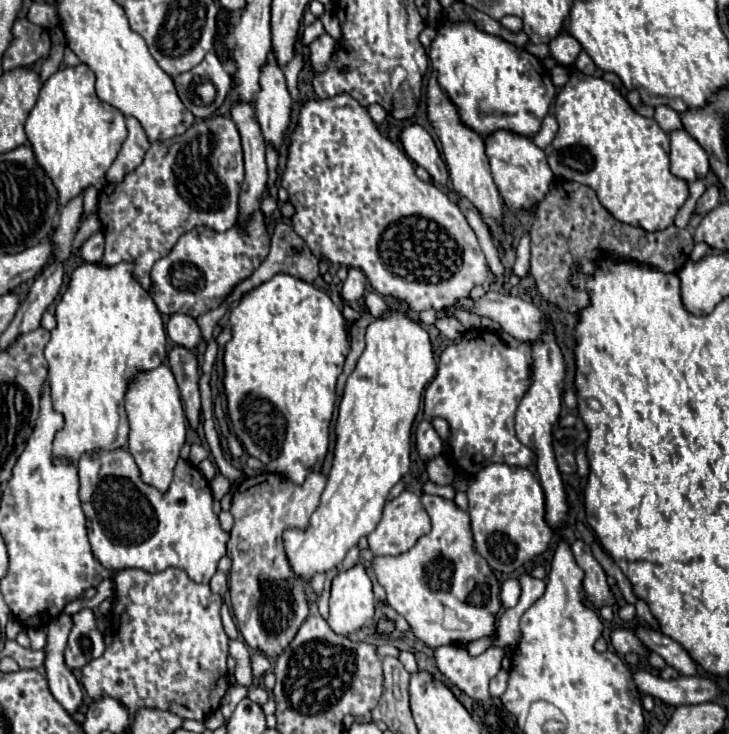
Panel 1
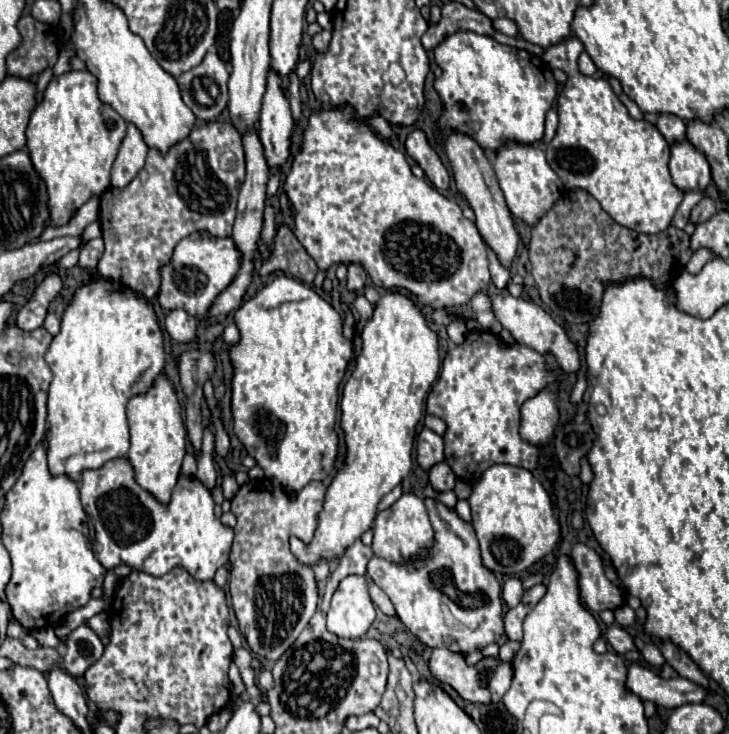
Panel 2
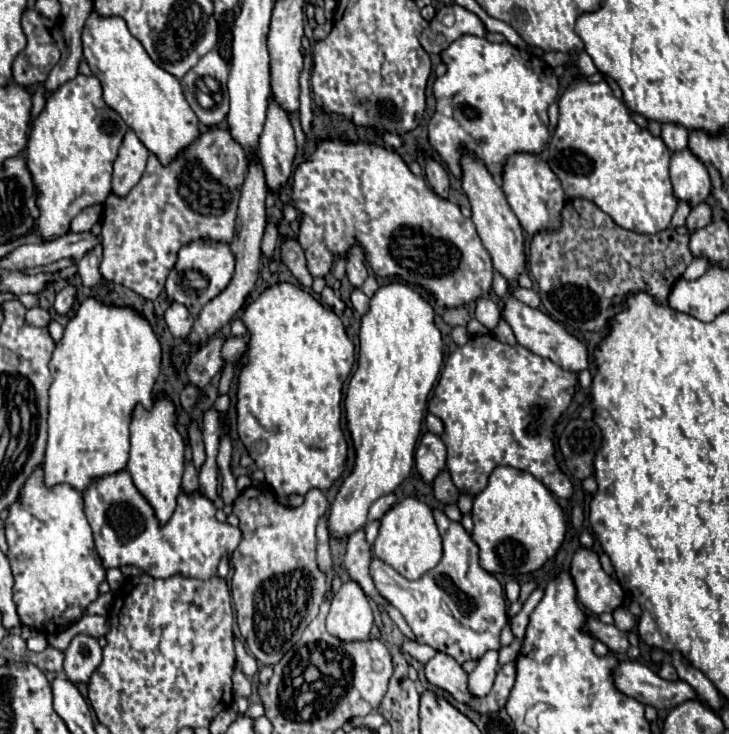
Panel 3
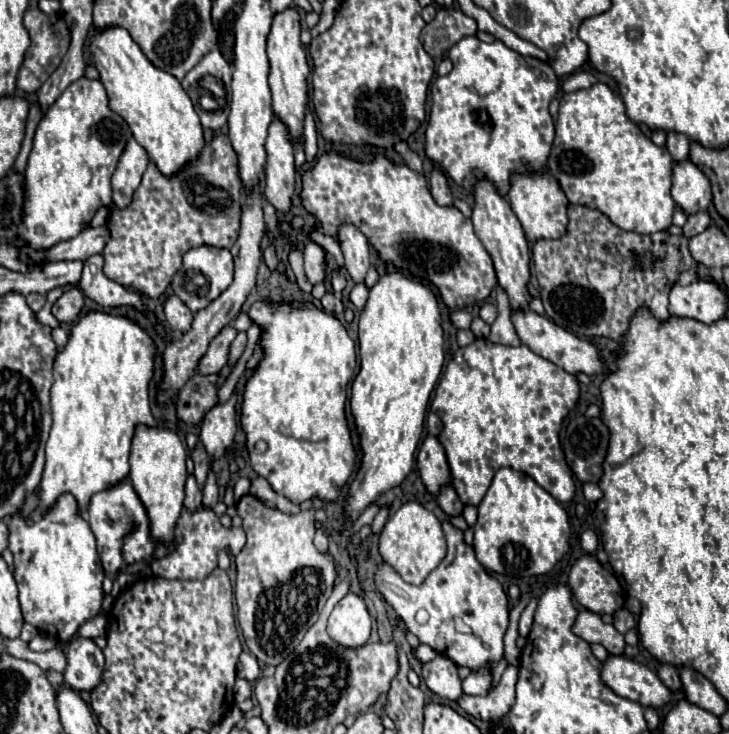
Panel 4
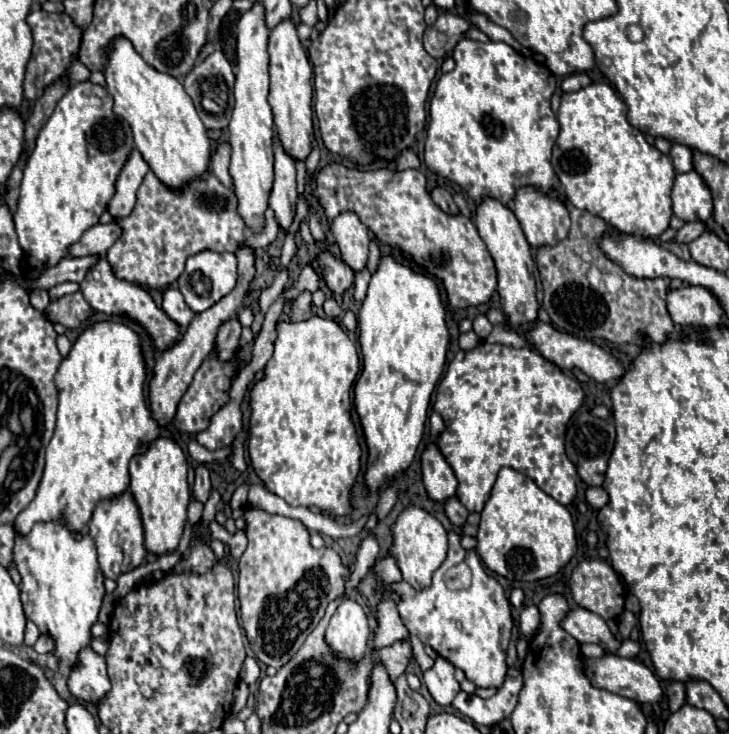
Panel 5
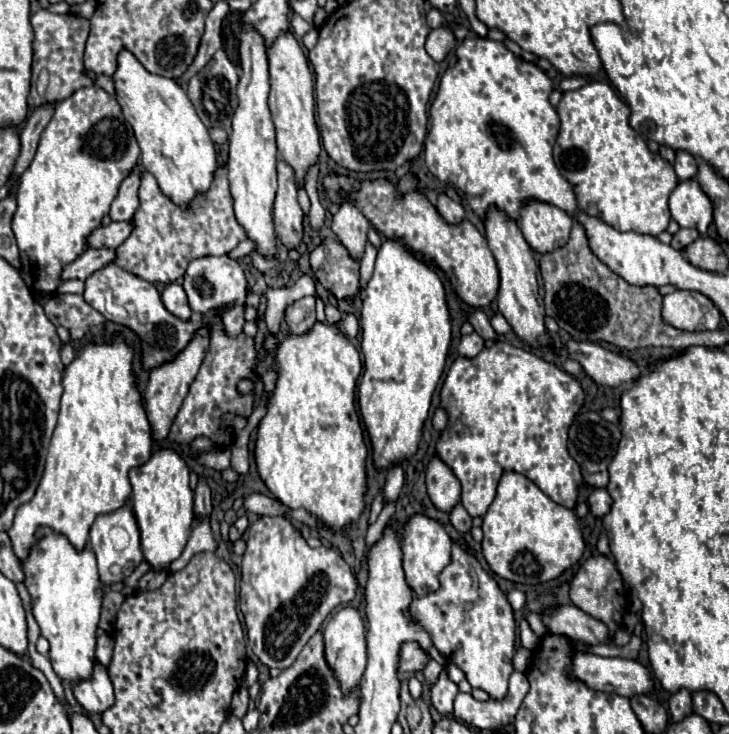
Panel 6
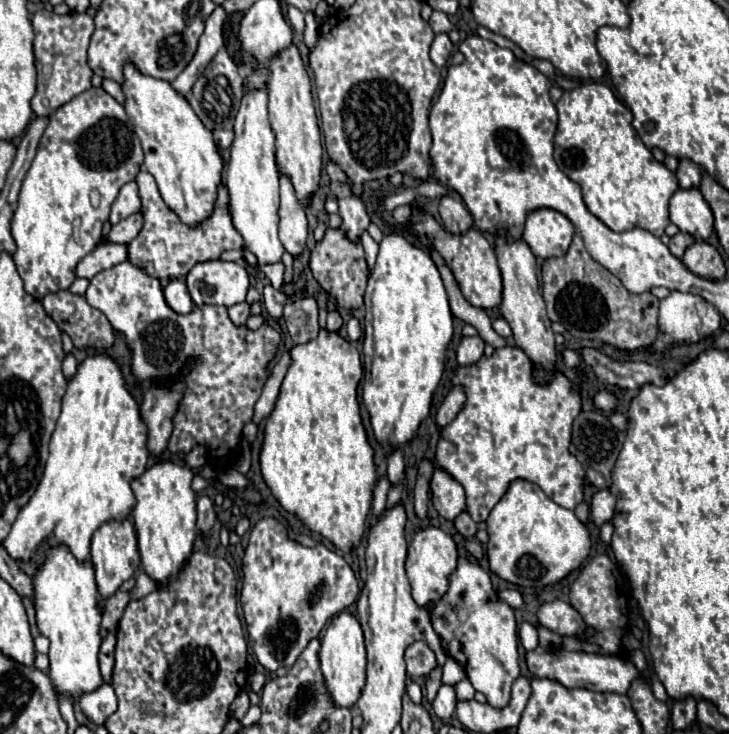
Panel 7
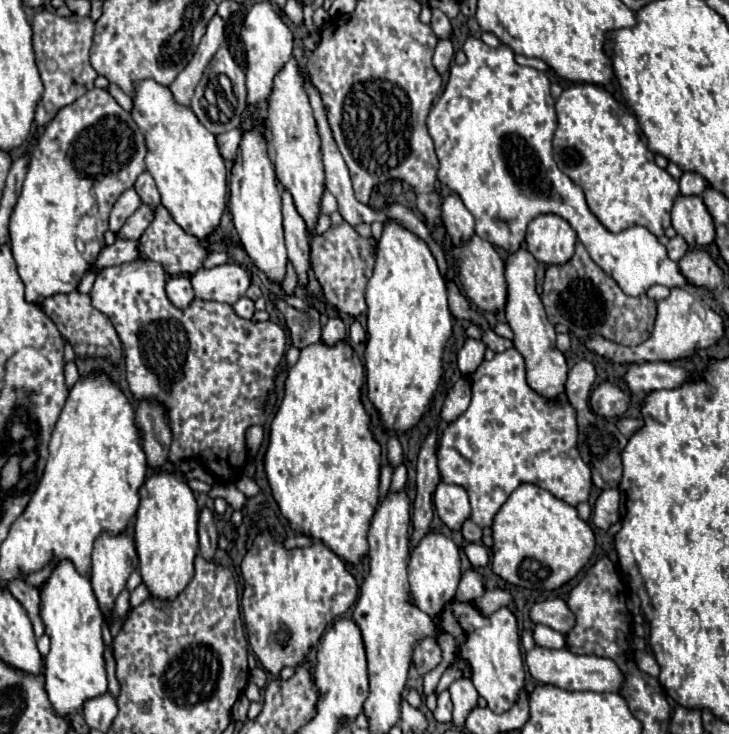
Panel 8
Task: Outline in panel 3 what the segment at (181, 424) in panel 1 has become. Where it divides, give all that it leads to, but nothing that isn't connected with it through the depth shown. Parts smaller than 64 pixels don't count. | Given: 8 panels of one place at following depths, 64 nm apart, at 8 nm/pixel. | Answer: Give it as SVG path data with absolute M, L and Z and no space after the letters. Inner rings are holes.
M158 400L150 410L136 408L130 424L130 460L128 472L134 480L134 486L154 508L154 514L160 524L166 524L174 510L178 496L182 492L182 474L184 474L184 440L174 428L174 404L172 400Z

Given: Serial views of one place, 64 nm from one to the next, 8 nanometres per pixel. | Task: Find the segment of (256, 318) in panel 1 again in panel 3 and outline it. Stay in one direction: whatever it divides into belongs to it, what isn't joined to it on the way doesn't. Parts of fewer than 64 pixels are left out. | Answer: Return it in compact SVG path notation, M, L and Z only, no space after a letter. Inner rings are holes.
M280 282L280 284L264 290L244 310L242 320L248 326L248 332L250 332L250 360L242 368L240 378L238 378L238 406L236 406L236 410L238 410L238 434L240 434L240 440L244 442L250 458L256 464L256 468L260 468L264 472L266 482L270 484L270 488L274 490L276 496L290 496L290 494L306 496L312 488L318 488L322 492L330 490L336 484L336 480L344 474L344 466L346 466L346 460L348 460L348 442L346 442L344 432L340 428L340 420L342 420L342 388L344 388L344 382L348 380L348 376L352 374L352 366L356 362L356 358L354 358L354 344L348 338L342 320L330 308L324 308L308 292L304 292L302 288L292 286L288 282Z

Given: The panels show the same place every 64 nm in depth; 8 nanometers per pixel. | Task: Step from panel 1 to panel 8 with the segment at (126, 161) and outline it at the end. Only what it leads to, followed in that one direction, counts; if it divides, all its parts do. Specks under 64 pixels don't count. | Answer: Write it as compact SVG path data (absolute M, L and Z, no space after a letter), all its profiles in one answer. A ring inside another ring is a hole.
M130 188L128 192L124 192L124 194L120 196L120 200L114 204L112 212L110 212L110 230L112 230L114 234L118 234L120 228L124 226L124 222L134 214L134 210L136 210L140 204L142 204L142 202L140 202L138 194L134 192L134 188Z

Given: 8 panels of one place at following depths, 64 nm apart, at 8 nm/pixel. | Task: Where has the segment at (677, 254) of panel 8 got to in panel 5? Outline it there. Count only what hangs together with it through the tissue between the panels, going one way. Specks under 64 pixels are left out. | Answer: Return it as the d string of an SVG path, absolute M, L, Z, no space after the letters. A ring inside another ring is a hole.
M688 222L676 232L676 242L678 244L688 244L694 238L698 238L702 232L704 232L704 226L700 222Z

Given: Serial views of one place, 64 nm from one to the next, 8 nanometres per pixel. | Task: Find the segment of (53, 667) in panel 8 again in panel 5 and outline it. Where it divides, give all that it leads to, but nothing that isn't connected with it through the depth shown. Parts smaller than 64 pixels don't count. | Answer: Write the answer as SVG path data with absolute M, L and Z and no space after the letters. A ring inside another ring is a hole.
M40 522L36 524L28 536L18 538L16 536L16 546L14 546L14 562L16 568L22 576L20 584L20 596L24 604L26 616L36 622L40 634L50 636L54 640L54 656L58 660L60 668L72 670L78 664L78 654L90 646L92 642L92 626L98 620L98 612L102 606L102 596L104 596L104 576L98 568L96 562L96 548L92 544L92 538L84 534L82 540L76 540L72 532L60 522Z

